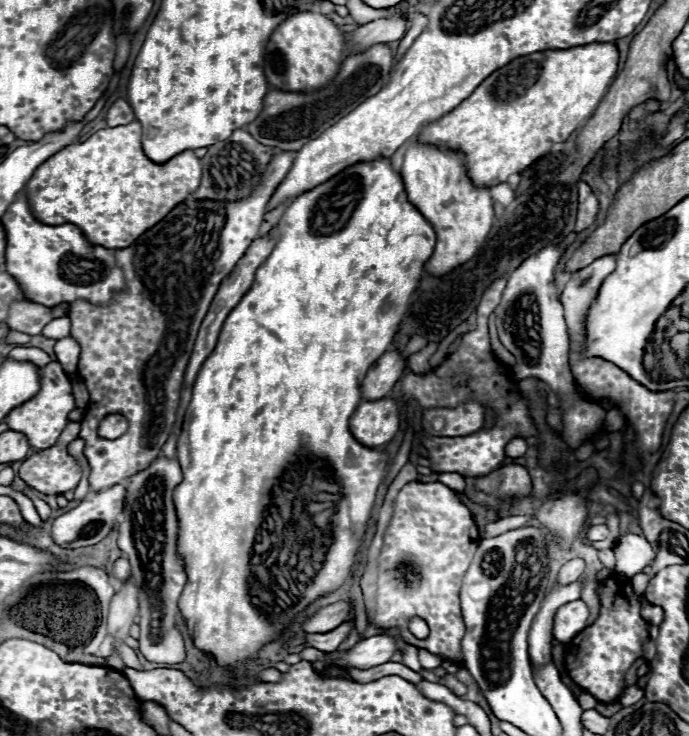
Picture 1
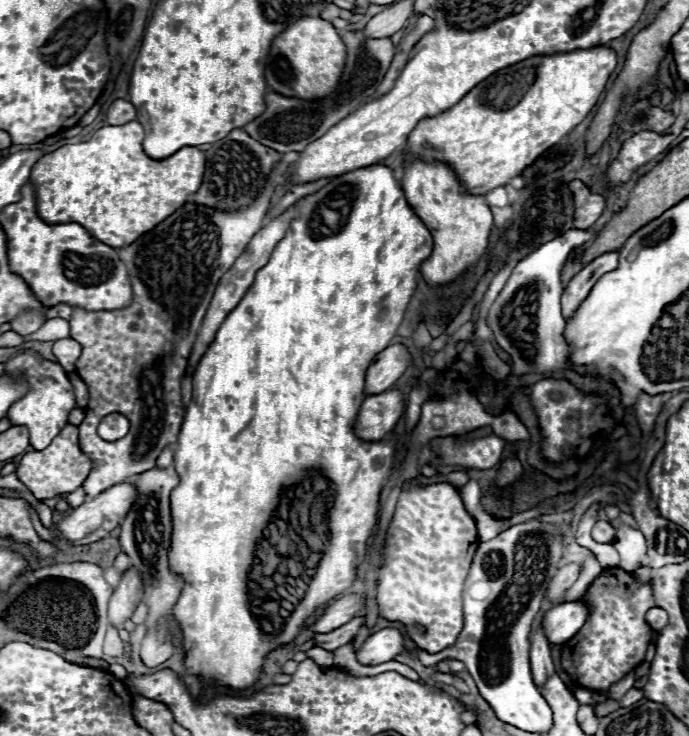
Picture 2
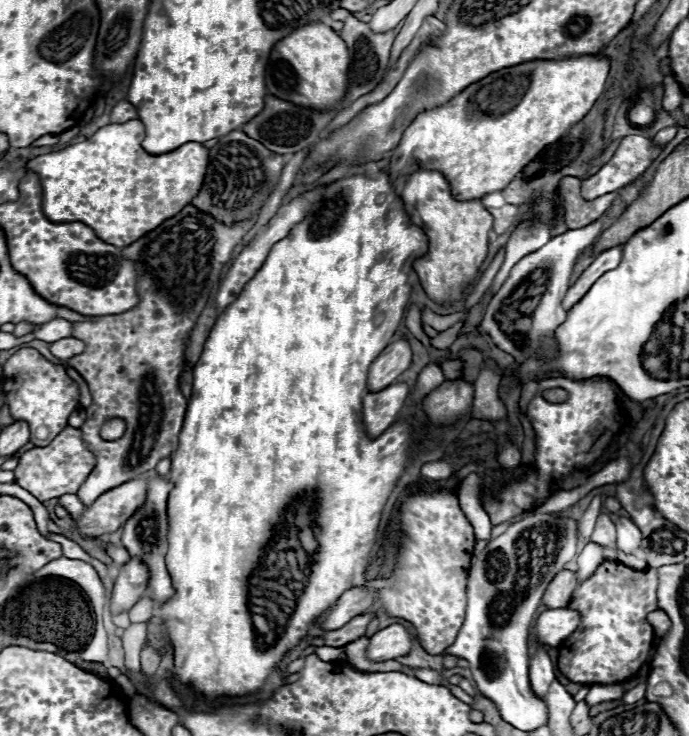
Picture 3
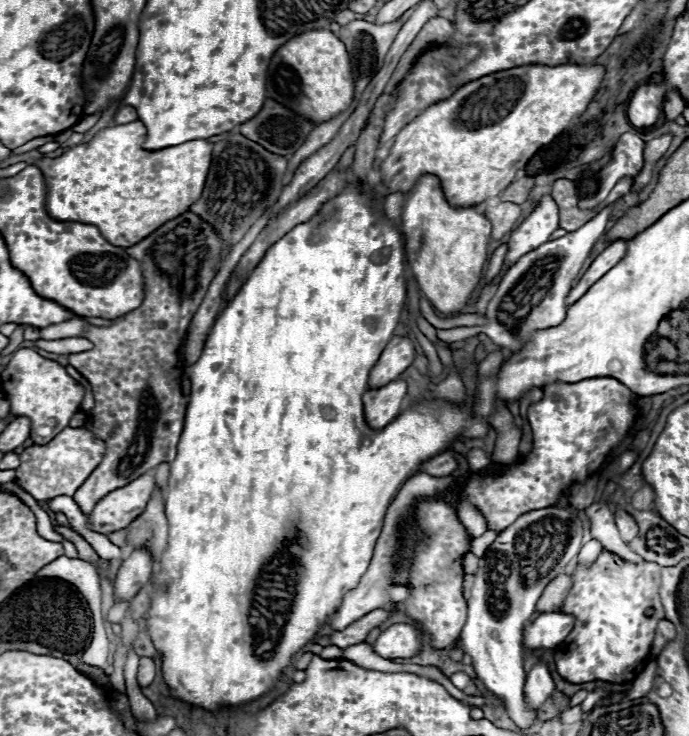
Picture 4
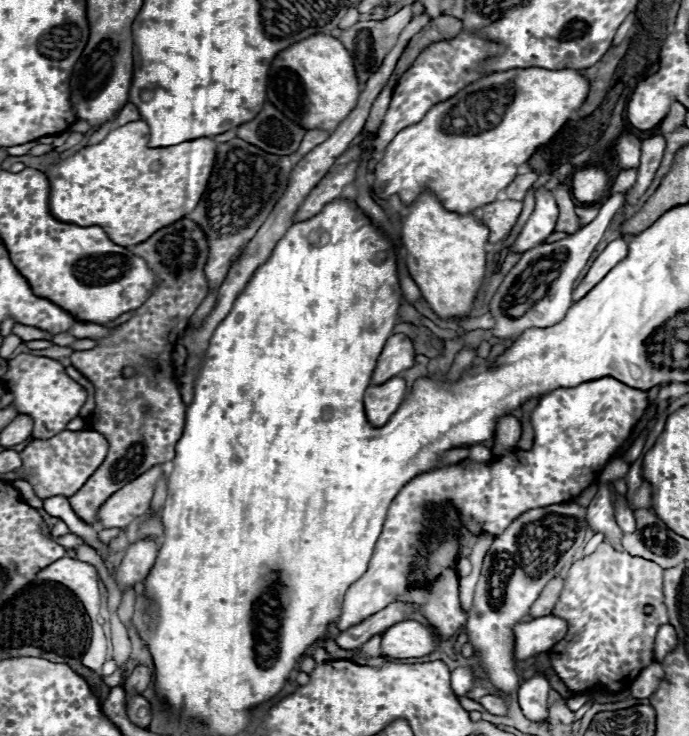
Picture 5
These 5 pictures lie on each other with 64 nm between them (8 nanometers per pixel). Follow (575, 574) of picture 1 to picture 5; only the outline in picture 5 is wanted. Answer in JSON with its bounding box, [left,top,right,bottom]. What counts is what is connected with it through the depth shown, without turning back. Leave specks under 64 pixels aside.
[530,578,564,618]

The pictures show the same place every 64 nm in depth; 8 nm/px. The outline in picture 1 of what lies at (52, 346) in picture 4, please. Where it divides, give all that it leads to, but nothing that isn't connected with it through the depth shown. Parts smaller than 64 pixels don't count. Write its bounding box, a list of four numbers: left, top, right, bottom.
[54,338,80,374]

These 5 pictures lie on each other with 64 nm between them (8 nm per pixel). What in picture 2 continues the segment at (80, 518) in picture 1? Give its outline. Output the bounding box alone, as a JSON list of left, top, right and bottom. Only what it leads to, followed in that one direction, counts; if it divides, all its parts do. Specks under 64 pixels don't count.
[56,482,138,546]

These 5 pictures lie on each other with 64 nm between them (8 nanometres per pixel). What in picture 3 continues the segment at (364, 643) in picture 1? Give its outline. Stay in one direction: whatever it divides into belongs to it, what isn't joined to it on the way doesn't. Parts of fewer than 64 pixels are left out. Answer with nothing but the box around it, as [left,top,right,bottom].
[368,624,414,662]

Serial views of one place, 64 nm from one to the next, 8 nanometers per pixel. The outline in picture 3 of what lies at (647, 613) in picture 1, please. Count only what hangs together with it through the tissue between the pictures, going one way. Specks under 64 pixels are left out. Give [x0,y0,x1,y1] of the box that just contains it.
[648,610,670,646]

